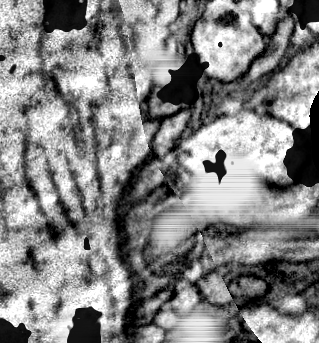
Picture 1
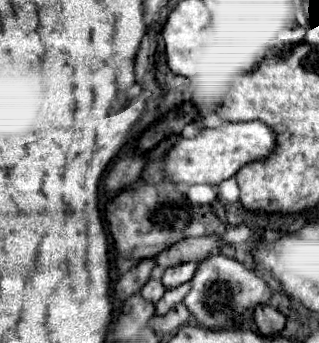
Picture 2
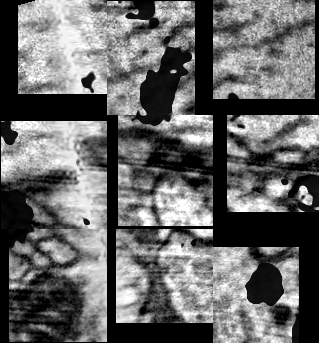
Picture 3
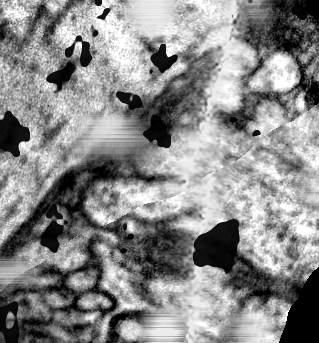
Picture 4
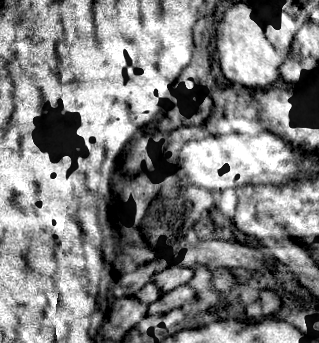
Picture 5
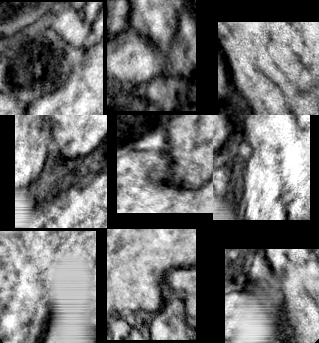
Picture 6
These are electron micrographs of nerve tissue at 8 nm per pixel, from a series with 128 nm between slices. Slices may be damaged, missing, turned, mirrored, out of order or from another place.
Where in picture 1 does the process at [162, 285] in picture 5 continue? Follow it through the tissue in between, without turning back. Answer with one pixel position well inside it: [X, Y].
[187, 295]

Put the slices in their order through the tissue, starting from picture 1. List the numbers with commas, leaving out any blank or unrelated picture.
1, 5, 2, 3, 4, 6

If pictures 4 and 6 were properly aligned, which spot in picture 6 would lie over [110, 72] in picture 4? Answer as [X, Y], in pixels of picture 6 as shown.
[272, 198]

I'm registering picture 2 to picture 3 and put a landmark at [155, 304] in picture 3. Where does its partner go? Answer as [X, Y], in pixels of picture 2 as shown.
[287, 217]

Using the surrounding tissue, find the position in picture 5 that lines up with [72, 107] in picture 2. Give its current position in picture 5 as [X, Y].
[109, 86]

